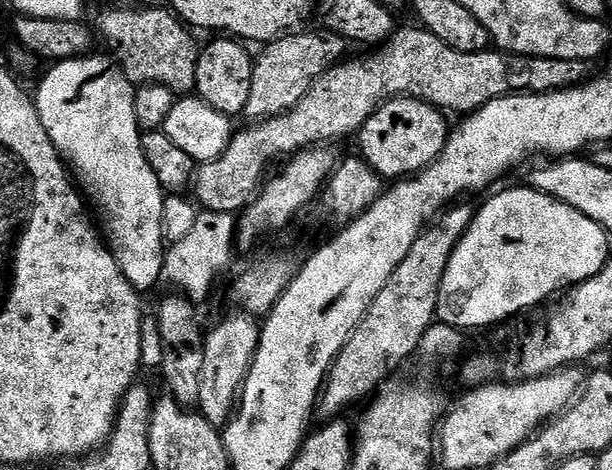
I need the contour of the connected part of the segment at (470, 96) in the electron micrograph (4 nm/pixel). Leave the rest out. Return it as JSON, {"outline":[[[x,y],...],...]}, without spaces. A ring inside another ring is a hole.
{"outline":[[[400,26],[385,43],[372,50],[372,55],[336,63],[293,109],[252,122],[244,131],[236,130],[221,157],[212,163],[198,164],[193,180],[194,202],[204,211],[242,212],[260,190],[268,174],[267,166],[274,159],[282,160],[306,147],[330,144],[330,139],[354,136],[388,99],[420,99],[447,113],[470,113],[506,95],[540,95],[578,87],[593,75],[588,61],[515,55],[498,49],[461,53],[445,45],[441,37],[433,37],[423,26],[414,26]]]}

